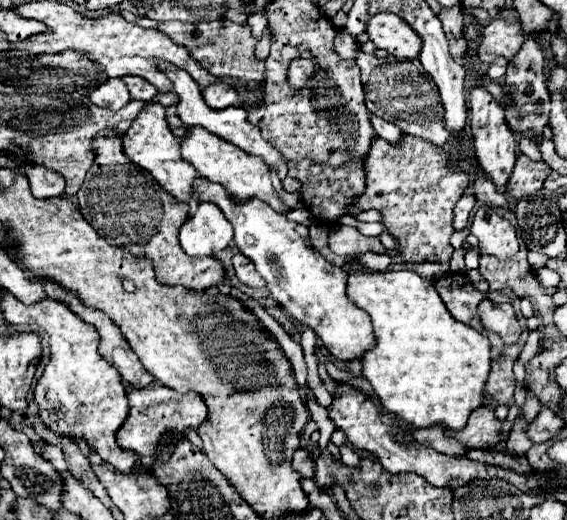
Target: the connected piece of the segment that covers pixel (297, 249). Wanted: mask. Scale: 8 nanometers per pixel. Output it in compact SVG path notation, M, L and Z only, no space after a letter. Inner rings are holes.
M203 177L195 179L195 193L199 193L201 201L211 201L225 213L235 229L235 243L239 251L255 263L277 305L283 307L295 321L311 327L335 359L361 361L365 353L375 347L371 317L347 299L347 273L341 267L331 265L311 247L307 225L289 221L259 199L237 203L221 185Z

